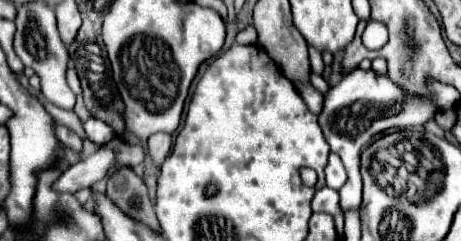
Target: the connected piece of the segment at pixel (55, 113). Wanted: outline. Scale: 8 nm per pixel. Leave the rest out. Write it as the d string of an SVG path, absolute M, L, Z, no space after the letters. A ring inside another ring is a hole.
M38 93L38 101L44 105L44 109L48 109L48 113L50 113L58 123L70 127L70 129L76 131L82 139L86 139L86 133L84 133L84 129L82 129L82 121L78 119L78 115L76 115L74 111L66 111L66 109L60 109L60 107L52 105L50 101L46 101L46 97L44 97L42 93Z

